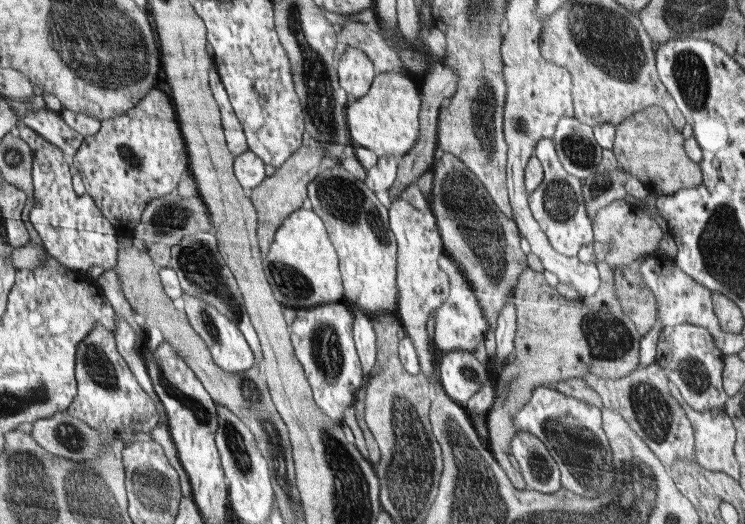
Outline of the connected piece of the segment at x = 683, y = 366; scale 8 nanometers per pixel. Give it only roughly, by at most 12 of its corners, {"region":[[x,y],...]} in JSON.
{"region":[[665,325],[655,363],[688,407],[724,408],[724,360],[706,328]]}

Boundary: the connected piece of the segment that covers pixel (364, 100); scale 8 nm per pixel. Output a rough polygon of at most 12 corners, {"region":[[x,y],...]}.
{"region":[[378,73],[349,100],[352,140],[401,158],[419,139],[420,88]]}

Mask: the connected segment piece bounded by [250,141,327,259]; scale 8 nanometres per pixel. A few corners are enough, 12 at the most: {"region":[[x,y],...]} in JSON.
{"region":[[312,141],[250,190],[266,257],[327,156]]}

